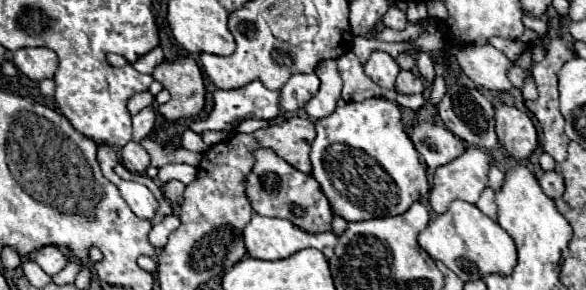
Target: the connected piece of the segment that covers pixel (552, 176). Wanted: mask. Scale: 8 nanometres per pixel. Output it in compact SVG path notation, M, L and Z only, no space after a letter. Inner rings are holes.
M544 171L540 177L540 187L546 191L546 195L558 199L564 193L564 179L558 171Z

